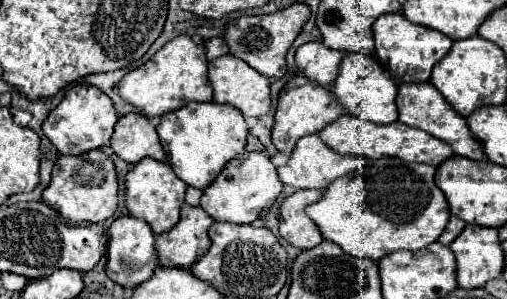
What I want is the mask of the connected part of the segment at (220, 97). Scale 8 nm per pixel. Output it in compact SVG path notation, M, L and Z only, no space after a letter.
M226 54L214 62L208 62L208 78L214 88L214 102L230 104L238 108L244 116L254 116L260 118L270 110L270 80L250 68L244 60Z

